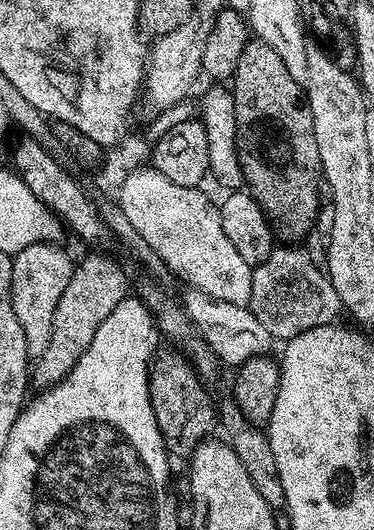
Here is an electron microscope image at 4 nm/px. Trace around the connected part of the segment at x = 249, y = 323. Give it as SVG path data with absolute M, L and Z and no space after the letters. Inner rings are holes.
M191 287L185 288L183 291L185 293L184 297L182 296L182 304L188 320L192 322L196 332L225 366L239 367L242 363L246 363L246 359L263 357L273 352L272 333L262 323L258 323L258 319L247 305L226 303L222 299L214 299Z

